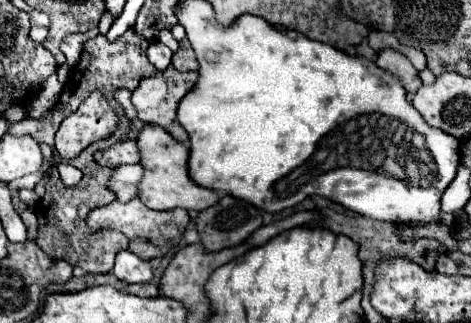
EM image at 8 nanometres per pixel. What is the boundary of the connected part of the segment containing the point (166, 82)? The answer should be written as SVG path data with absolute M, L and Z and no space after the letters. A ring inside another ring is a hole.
M170 66L170 76L166 76L166 72L158 72L156 76L144 78L140 86L132 92L132 104L138 110L138 118L146 124L162 126L166 132L170 132L170 136L186 144L188 132L180 126L180 122L176 122L176 112L178 112L180 100L196 86L196 82L198 82L198 72L180 72L174 66Z

